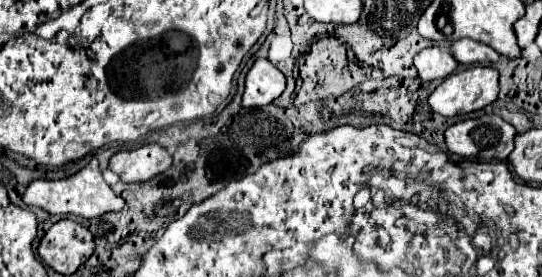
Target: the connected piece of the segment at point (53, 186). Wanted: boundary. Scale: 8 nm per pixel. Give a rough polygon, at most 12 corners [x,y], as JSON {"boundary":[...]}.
{"boundary":[[98,159],[66,179],[38,179],[22,201],[84,219],[120,211]]}

